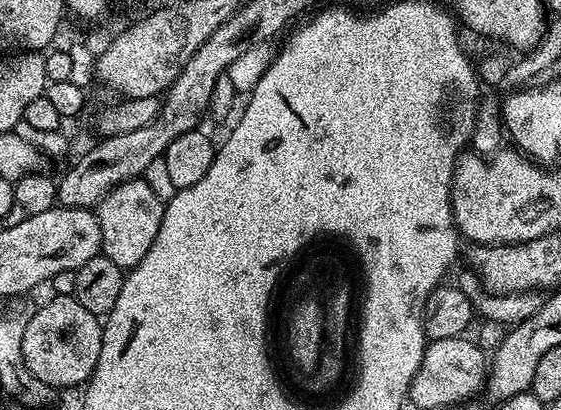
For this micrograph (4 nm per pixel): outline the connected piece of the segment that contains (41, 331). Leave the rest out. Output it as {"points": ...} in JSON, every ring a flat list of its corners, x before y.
{"points":[[54,296,52,300,34,312,33,318,27,323,27,331,23,331,23,359,31,375,52,385,54,390,69,389,72,385,84,386,95,371,95,363,99,363,102,322,74,296]]}

